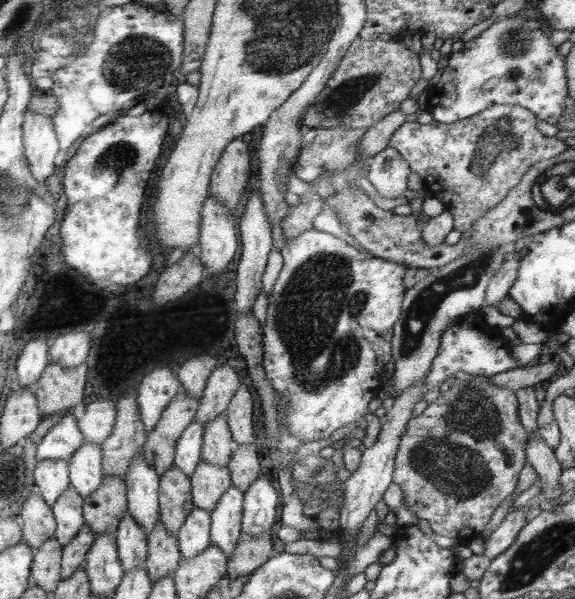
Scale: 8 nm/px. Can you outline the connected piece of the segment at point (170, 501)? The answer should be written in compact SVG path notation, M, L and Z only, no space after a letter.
M175 464L160 477L158 503L160 521L169 534L176 536L192 514L195 502L190 478Z

